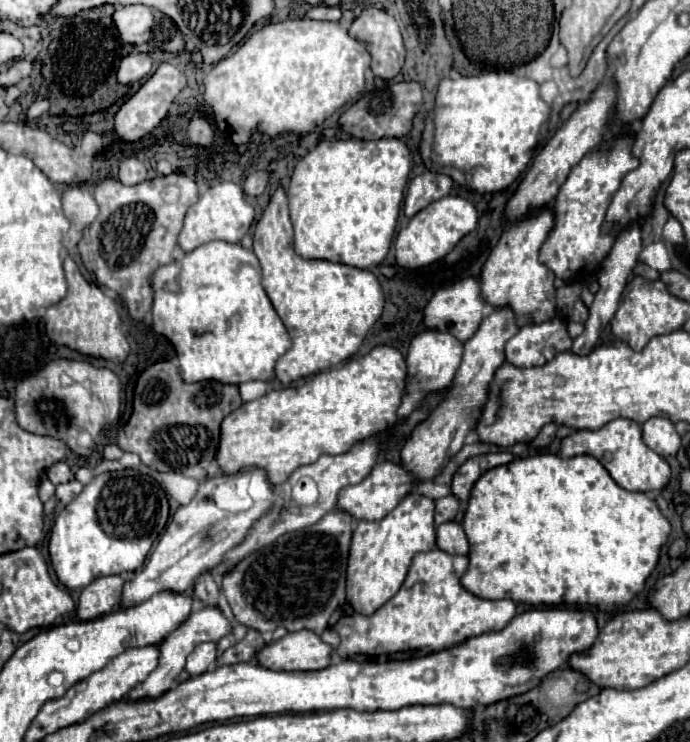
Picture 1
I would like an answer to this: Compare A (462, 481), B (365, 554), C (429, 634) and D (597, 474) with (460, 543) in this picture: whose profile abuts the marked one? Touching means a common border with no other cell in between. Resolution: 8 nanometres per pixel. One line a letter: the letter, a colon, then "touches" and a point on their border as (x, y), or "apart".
A: apart
B: touches (436, 536)
C: touches (450, 553)
D: touches (466, 537)

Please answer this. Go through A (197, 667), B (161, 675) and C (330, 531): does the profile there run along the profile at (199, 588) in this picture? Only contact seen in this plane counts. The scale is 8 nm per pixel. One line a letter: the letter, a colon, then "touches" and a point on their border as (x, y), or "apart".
A: apart
B: touches (210, 605)
C: touches (219, 587)

